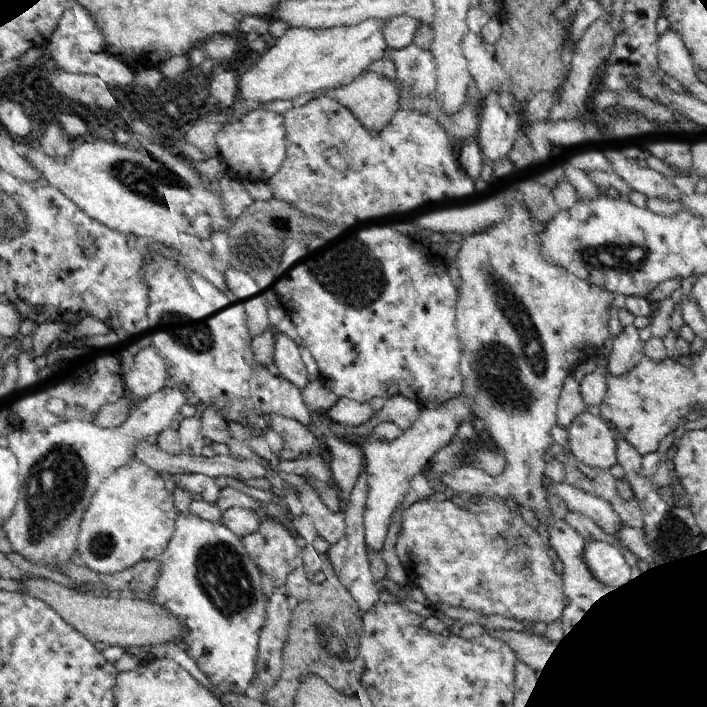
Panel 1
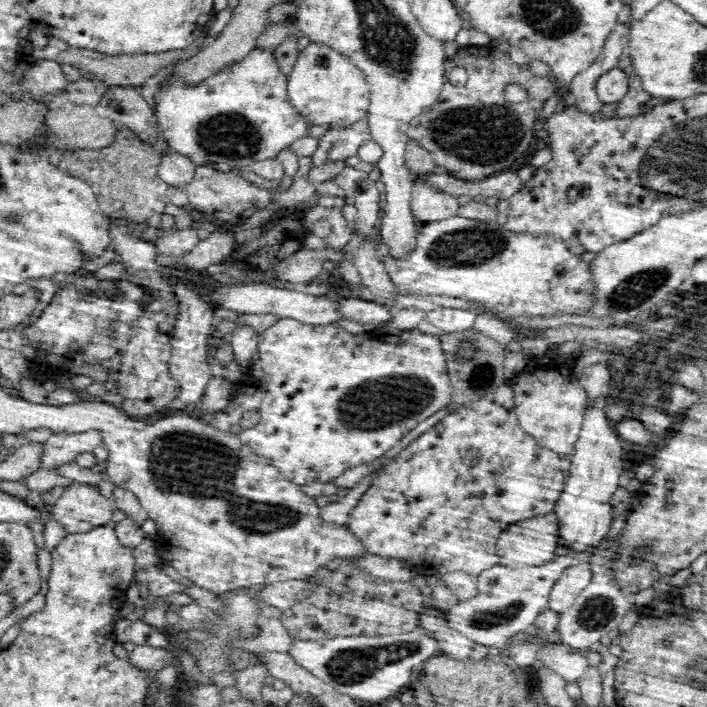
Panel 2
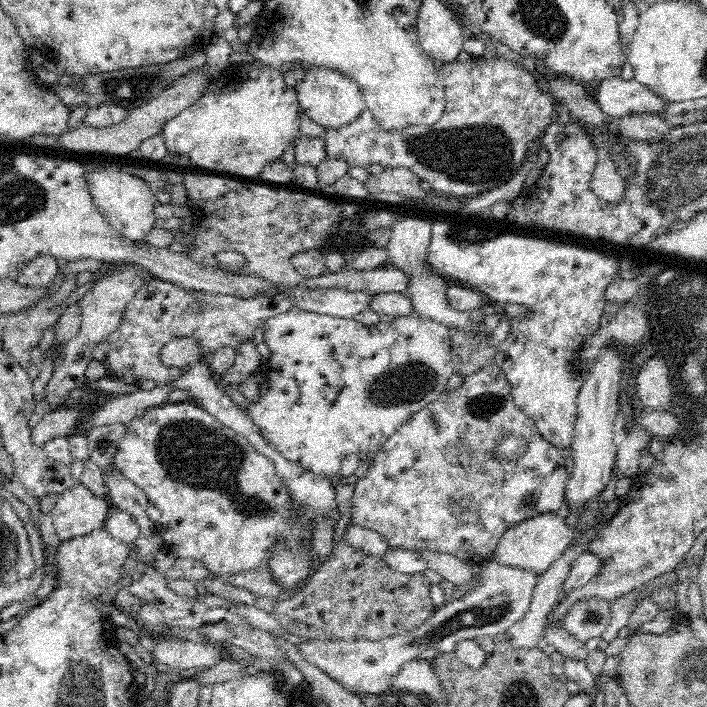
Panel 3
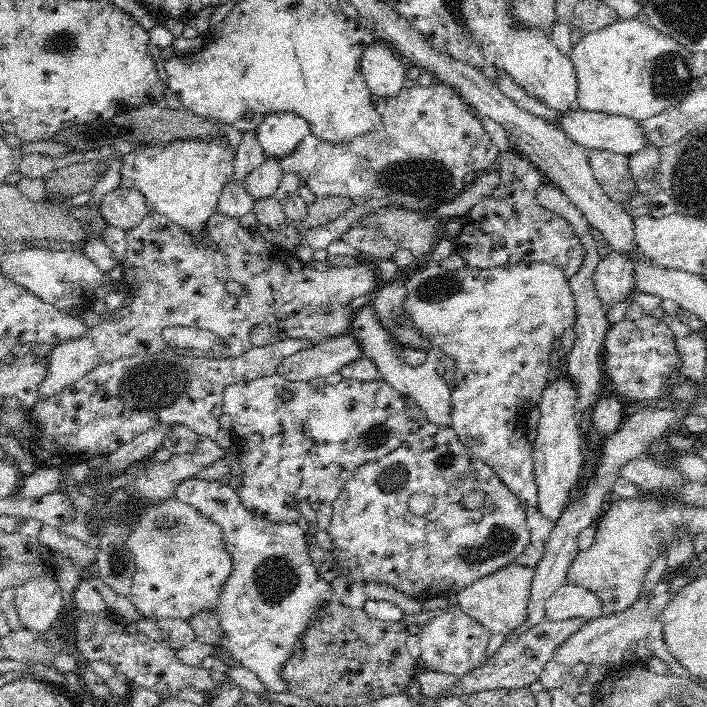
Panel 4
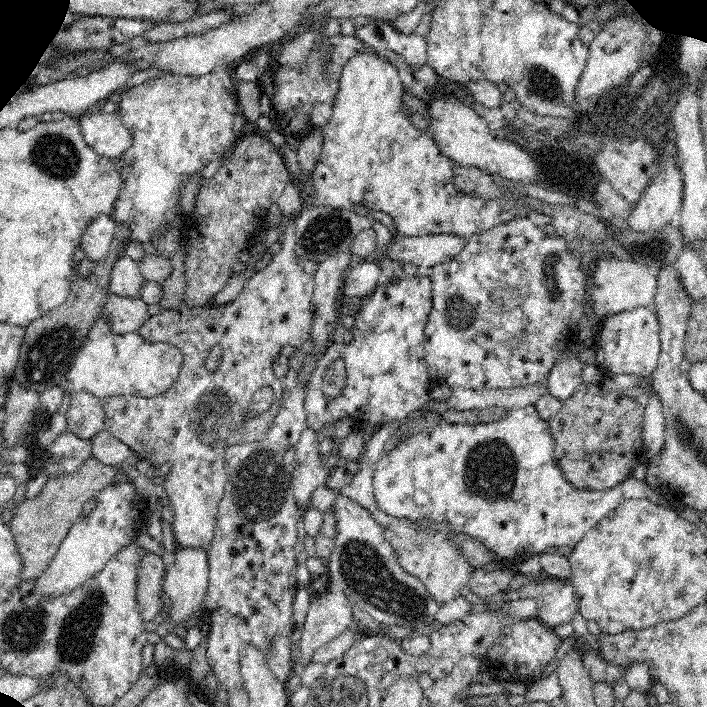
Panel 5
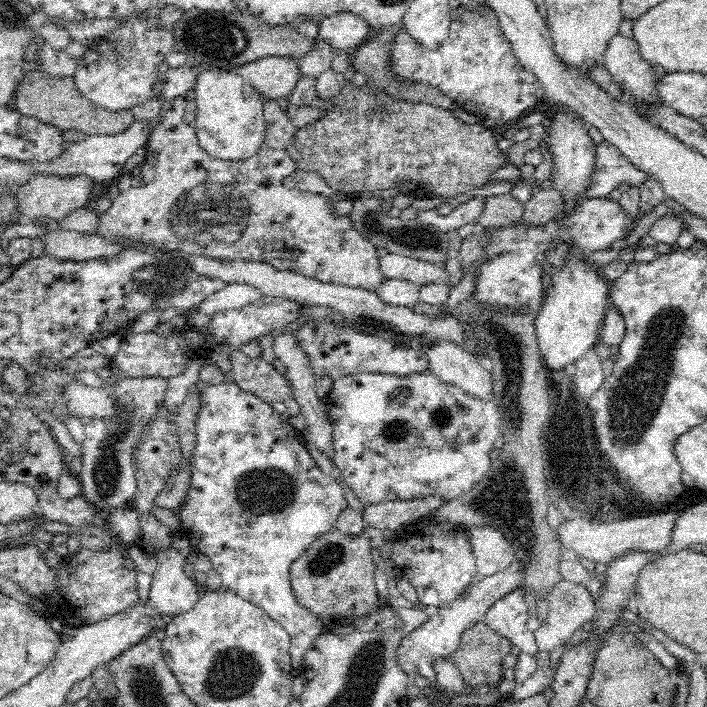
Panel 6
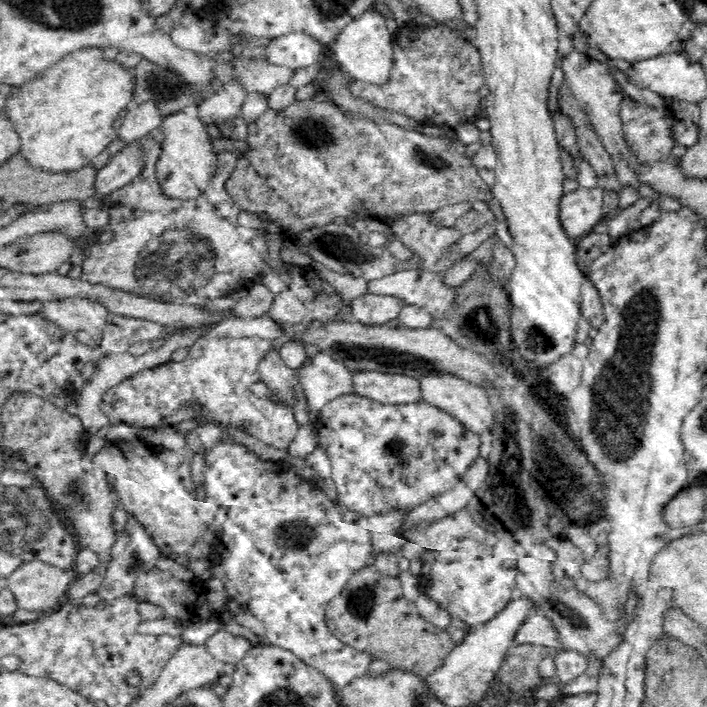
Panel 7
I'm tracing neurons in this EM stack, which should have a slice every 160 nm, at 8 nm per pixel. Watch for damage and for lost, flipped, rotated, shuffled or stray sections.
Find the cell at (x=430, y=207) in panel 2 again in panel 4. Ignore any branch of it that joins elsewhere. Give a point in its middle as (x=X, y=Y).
(x=172, y=282)

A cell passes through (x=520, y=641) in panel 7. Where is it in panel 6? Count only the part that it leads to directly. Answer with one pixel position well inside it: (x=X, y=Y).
(x=509, y=617)

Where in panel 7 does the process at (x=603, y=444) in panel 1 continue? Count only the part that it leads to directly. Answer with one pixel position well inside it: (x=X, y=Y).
(x=36, y=587)

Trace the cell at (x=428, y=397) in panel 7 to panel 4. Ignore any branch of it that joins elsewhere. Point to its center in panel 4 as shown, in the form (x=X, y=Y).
(x=430, y=392)

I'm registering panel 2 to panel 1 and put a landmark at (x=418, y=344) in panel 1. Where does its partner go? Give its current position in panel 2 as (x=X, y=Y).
(x=267, y=418)

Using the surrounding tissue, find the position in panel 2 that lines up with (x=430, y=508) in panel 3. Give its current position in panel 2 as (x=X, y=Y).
(x=429, y=515)

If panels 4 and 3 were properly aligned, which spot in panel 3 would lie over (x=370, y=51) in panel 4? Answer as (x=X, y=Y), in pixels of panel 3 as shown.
(x=432, y=19)

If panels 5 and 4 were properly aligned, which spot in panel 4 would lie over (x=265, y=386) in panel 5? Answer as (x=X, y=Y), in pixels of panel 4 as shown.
(x=240, y=342)

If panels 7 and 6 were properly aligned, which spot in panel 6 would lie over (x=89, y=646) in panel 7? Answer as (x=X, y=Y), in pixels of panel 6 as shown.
(x=47, y=575)

